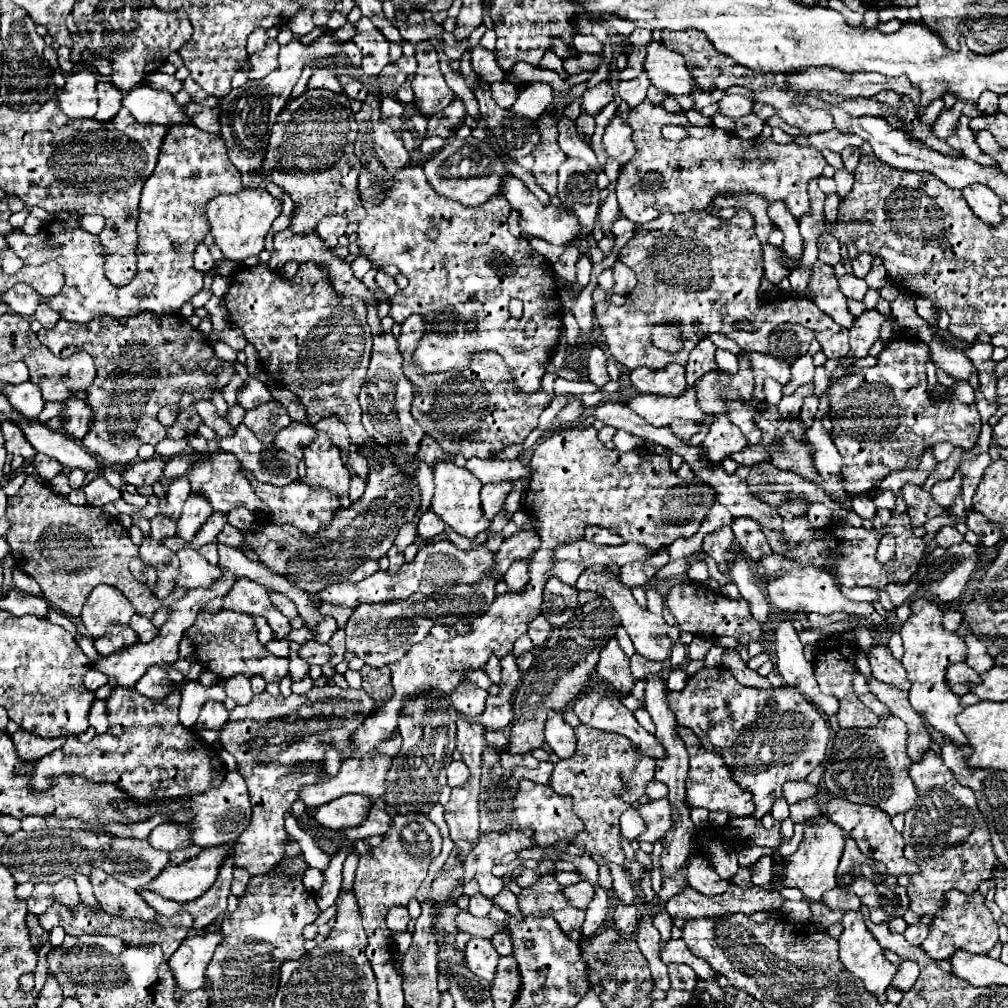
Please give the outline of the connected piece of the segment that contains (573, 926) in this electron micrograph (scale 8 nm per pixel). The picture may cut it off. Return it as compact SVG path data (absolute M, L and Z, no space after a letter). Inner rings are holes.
M553 872L545 874L539 880L539 884L521 890L523 896L529 894L526 898L521 898L520 894L519 898L517 897L521 914L523 916L553 916L563 932L581 931L583 912L571 910L571 904L565 900L561 890L563 886L555 880ZM567 916L575 916L575 918L567 918Z

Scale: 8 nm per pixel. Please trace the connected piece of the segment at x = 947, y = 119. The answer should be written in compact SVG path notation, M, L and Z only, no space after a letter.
M957 100L953 108L943 108L943 110L941 110L941 114L937 116L937 120L935 120L935 124L933 124L933 134L935 134L939 140L945 140L945 138L949 138L949 136L955 134L961 116L973 118L973 116L977 116L977 114L981 114L981 112L977 112L975 104L965 104L963 100Z

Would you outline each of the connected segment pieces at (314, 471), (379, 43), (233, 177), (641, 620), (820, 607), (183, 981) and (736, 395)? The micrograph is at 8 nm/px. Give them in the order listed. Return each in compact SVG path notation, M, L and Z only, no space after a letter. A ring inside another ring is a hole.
M319 432L315 440L305 448L307 474L303 484L313 488L325 488L335 496L347 496L349 492L349 470L341 462L339 448L329 440L325 432Z
M361 18L355 26L353 42L363 52L361 68L367 76L379 76L381 70L391 62L389 58L389 40L373 26L369 18Z
M175 124L167 130L167 138L163 140L161 154L157 160L157 166L153 174L147 178L141 194L141 204L139 204L139 222L137 222L137 234L139 234L139 248L137 248L137 274L127 286L115 286L105 278L103 272L103 250L101 244L97 242L95 234L89 234L81 230L77 224L79 216L71 214L69 220L51 220L45 222L35 236L27 236L21 230L13 230L7 234L7 244L9 248L23 260L23 262L49 262L55 260L63 266L65 270L65 286L57 296L51 296L43 300L49 304L55 312L59 312L65 320L73 322L89 322L93 316L133 316L143 310L153 310L157 314L175 314L185 302L189 302L197 292L203 290L203 278L205 272L199 272L193 268L193 252L203 236L209 232L209 224L205 220L203 208L205 202L219 192L237 192L241 190L241 178L239 170L231 164L227 156L227 148L223 140L217 134L209 134L199 130L193 124Z
M589 568L589 570L585 570L585 572L579 576L575 588L577 588L577 590L591 590L591 592L595 592L597 596L607 598L607 600L613 604L615 612L617 612L619 618L621 618L623 628L627 630L629 638L633 640L635 650L637 650L641 656L651 658L651 660L665 660L665 658L669 658L671 642L669 642L669 638L667 638L667 630L669 630L667 622L663 620L663 616L651 614L649 610L641 610L641 608L637 606L635 598L633 598L633 594L631 594L631 590L629 590L629 586L621 584L621 580L619 580L613 572L609 572L609 570L591 570L591 568Z
M769 554L769 556L763 556L761 560L761 566L765 568L765 590L767 590L767 596L771 598L771 604L781 608L781 610L801 610L805 614L809 612L817 612L817 614L833 614L833 612L845 612L845 614L853 614L853 616L865 616L869 622L873 624L883 624L883 616L873 608L873 604L869 602L851 602L847 600L837 582L833 580L833 576L825 570L825 568L819 568L819 566L801 566L799 562L795 560L789 560L781 554ZM775 572L783 572L783 576L775 576Z
M221 934L189 936L169 958L169 966L177 982L175 988L177 998L181 998L189 990L203 988L207 964L219 942L221 942Z
M739 354L739 372L727 376L721 372L703 374L693 390L697 394L697 406L707 416L717 416L723 412L723 402L727 400L749 400L753 390L753 372L749 372L749 360Z

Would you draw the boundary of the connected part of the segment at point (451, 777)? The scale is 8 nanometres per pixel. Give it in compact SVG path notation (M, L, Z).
M451 762L451 764L447 766L447 784L449 784L451 788L461 786L461 784L465 784L467 780L469 780L469 768L467 768L465 762Z

